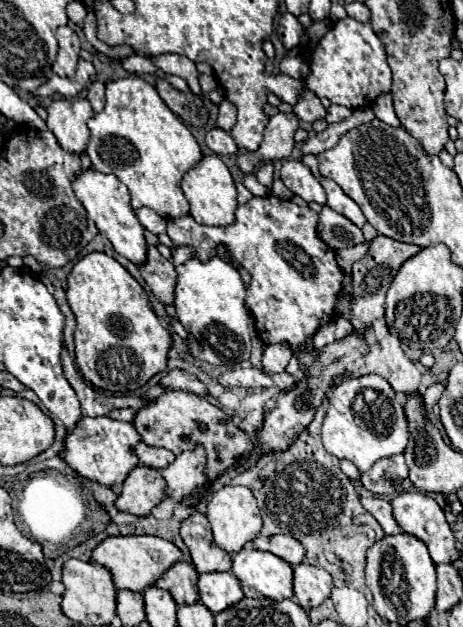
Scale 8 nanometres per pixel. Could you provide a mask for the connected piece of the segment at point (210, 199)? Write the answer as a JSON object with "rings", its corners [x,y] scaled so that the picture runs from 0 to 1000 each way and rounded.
{"rings":[[[441,250],[419,270],[410,270],[393,285],[393,305],[410,324],[410,343],[436,356],[436,359],[467,359],[488,362],[505,356],[505,337],[514,330],[510,324],[510,298],[505,285],[484,263],[479,254],[449,254]]]}

